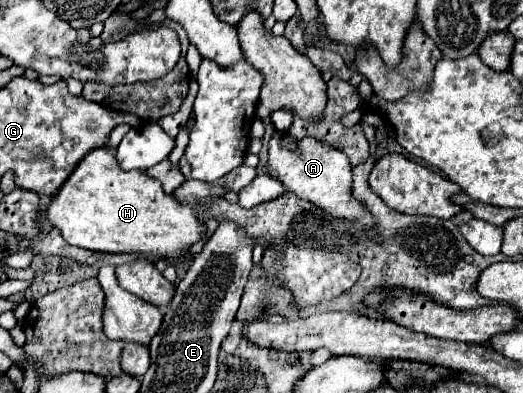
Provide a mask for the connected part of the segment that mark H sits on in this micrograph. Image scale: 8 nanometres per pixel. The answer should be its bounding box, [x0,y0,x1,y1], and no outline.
[45,147,203,263]

